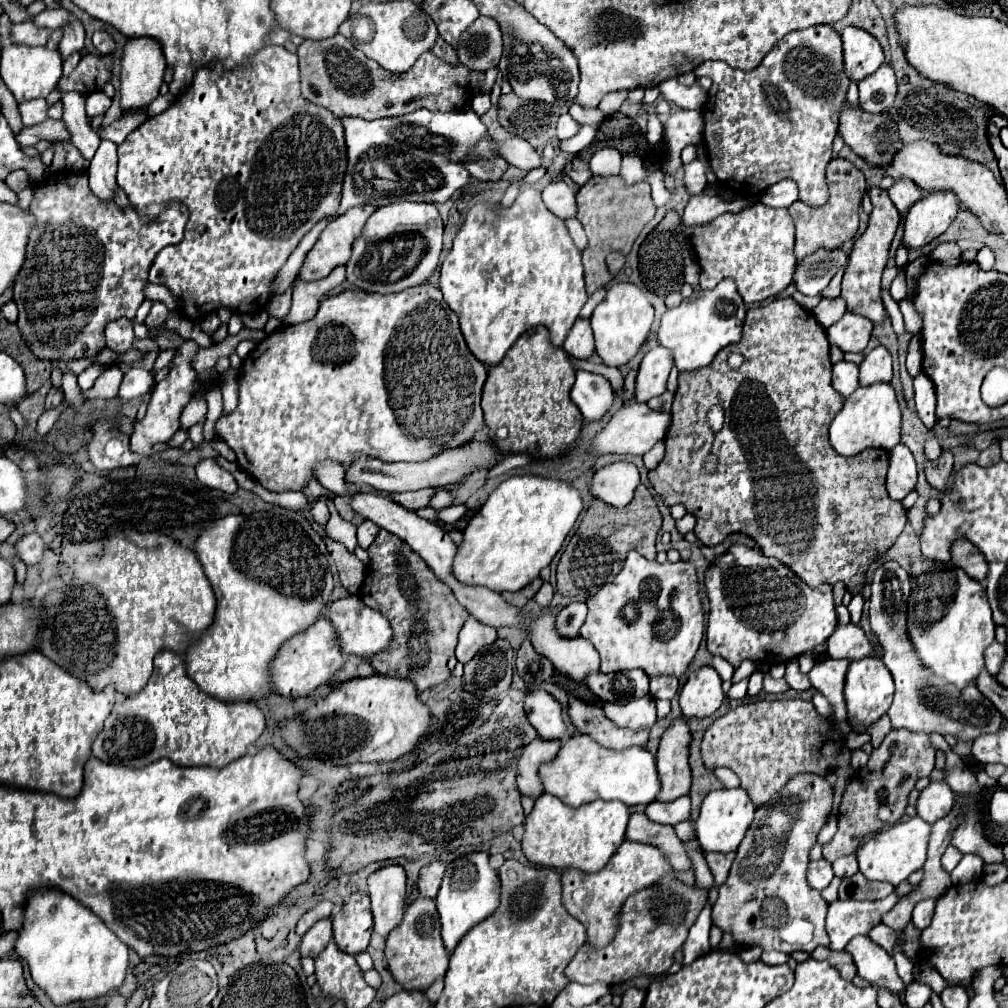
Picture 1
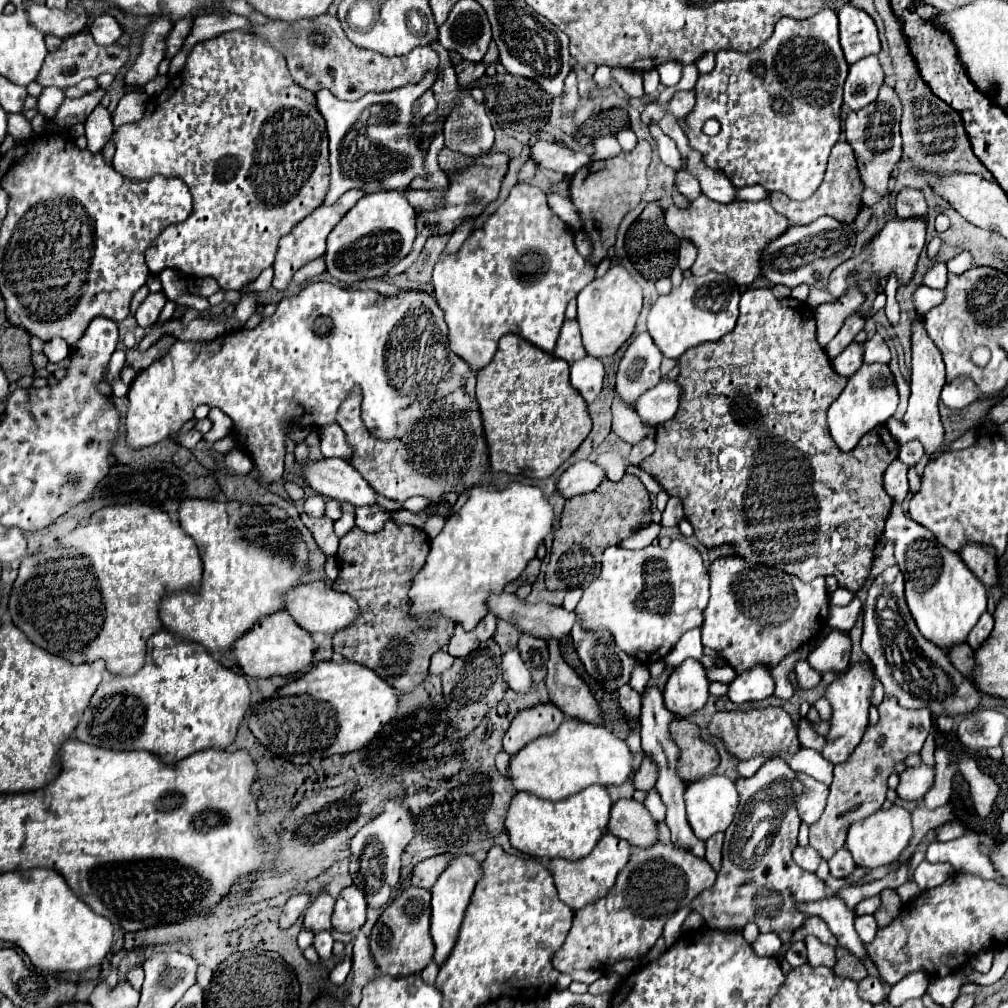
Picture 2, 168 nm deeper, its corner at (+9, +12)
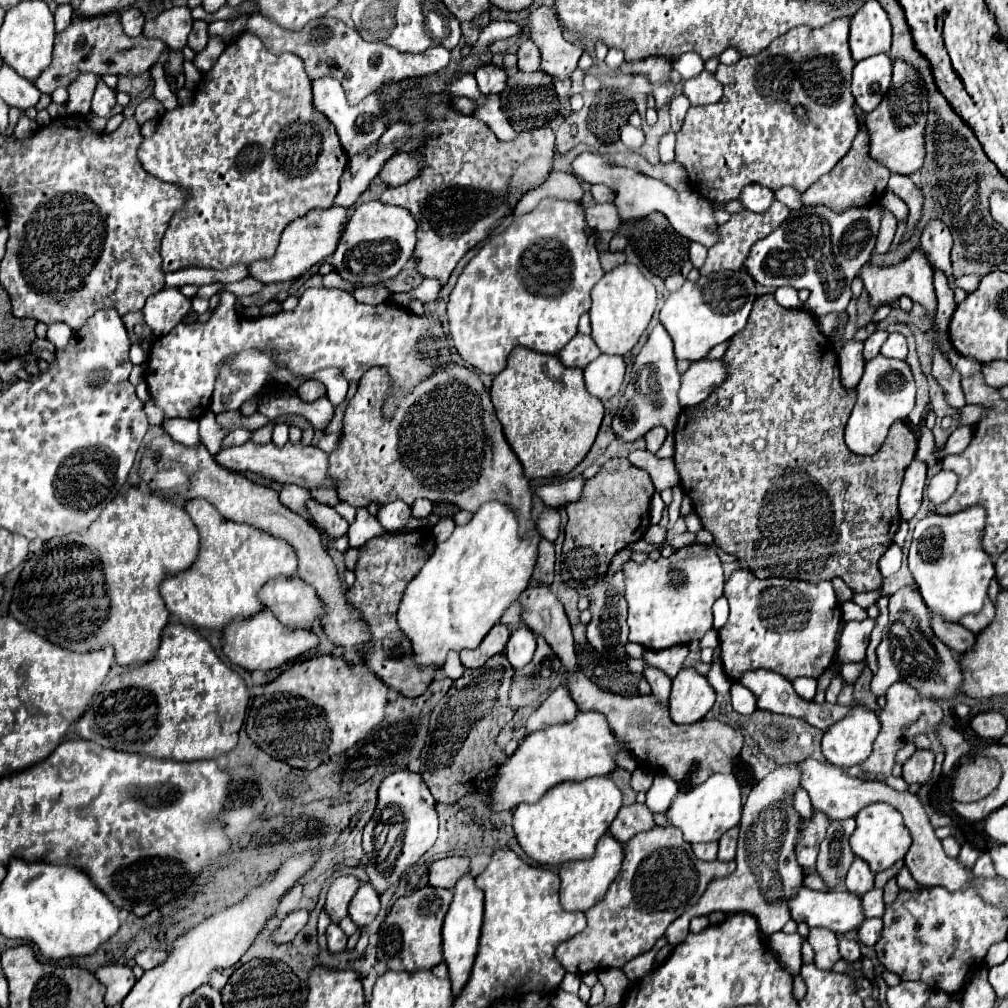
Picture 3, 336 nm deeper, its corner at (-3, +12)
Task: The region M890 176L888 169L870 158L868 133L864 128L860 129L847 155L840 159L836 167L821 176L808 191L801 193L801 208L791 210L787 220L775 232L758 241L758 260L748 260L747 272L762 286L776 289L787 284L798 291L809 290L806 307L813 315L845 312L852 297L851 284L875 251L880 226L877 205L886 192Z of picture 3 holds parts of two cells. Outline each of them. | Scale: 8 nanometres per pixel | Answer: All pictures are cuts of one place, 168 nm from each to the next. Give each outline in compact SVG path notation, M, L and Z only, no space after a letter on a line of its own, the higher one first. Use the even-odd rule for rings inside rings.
M862 128L856 134L847 155L840 159L836 167L821 176L817 182L801 193L801 204L805 207L827 207L834 213L847 212L850 208L877 206L886 192L891 173L869 156L869 137Z
M877 206L850 208L847 212L834 213L827 207L805 207L791 210L790 215L775 232L758 241L758 260L748 260L746 270L752 279L762 286L790 285L795 290L809 290L806 307L813 315L831 312L845 312L852 297L851 284L857 279L858 272L869 263L875 251L876 237L879 234L880 213Z

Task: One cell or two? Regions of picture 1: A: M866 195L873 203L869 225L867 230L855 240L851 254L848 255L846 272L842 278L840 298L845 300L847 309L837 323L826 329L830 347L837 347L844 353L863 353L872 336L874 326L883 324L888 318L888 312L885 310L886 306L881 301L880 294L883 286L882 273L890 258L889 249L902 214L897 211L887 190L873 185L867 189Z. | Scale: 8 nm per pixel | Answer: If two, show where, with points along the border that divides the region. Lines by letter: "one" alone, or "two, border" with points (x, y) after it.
A: two, border (847, 308), (866, 317), (874, 325)

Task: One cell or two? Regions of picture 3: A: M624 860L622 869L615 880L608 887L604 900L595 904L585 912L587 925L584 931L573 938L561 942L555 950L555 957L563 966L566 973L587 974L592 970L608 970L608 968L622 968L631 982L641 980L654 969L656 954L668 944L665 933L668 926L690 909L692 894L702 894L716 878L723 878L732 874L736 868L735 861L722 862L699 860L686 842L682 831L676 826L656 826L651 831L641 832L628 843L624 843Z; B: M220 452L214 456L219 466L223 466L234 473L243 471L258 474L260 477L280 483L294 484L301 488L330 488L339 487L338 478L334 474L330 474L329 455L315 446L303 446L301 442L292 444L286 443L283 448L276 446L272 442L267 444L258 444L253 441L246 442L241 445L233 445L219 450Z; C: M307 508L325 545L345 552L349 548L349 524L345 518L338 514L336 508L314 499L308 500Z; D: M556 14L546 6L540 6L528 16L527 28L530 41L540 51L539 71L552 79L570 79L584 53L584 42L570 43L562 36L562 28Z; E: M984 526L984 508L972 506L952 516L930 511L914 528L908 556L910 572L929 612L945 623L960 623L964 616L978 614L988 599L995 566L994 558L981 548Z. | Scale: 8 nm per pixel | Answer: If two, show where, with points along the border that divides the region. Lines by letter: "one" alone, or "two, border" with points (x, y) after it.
A: two, border (664, 936), (650, 949), (628, 961), (622, 968)
B: one
C: two, border (316, 526), (322, 528), (333, 538), (342, 534), (346, 535)
D: one
E: one

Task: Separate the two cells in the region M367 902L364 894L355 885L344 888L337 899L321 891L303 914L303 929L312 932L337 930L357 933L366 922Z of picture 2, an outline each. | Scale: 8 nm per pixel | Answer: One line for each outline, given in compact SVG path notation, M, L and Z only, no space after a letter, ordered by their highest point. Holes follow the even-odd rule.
M348 885L336 899L331 917L333 930L357 933L366 922L367 902L364 894L355 885Z
M325 891L317 894L316 899L313 899L309 907L305 909L303 929L308 929L315 933L324 930L332 931L331 917L335 903L336 899Z

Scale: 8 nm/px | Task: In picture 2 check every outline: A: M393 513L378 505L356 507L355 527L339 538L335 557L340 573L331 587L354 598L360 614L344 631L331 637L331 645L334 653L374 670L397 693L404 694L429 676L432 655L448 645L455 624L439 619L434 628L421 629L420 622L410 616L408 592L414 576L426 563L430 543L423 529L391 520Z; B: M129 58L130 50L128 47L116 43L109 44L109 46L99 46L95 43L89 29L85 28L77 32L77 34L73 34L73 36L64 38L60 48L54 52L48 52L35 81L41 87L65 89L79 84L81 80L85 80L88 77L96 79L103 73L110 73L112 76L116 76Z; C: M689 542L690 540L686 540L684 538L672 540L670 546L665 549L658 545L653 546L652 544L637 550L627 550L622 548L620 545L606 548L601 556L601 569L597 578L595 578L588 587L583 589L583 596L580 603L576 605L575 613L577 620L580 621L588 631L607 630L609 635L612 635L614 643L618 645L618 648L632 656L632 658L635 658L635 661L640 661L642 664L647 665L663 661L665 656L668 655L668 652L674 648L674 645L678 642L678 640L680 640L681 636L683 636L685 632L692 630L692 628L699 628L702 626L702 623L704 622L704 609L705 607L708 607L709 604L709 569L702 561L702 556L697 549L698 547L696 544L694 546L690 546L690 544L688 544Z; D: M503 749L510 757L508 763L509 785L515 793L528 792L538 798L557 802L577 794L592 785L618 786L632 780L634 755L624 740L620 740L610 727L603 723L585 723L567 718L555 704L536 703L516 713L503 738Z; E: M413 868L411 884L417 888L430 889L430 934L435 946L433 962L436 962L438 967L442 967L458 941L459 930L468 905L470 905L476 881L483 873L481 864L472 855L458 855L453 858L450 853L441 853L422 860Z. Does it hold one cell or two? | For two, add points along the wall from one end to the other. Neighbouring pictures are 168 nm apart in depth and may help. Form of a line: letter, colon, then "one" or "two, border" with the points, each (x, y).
A: two, border (390, 518), (382, 527), (374, 532), (366, 532), (359, 527), (355, 527)
B: one
C: one
D: two, border (566, 717), (554, 731), (538, 735), (510, 757)
E: two, border (453, 859), (439, 874), (429, 888)

